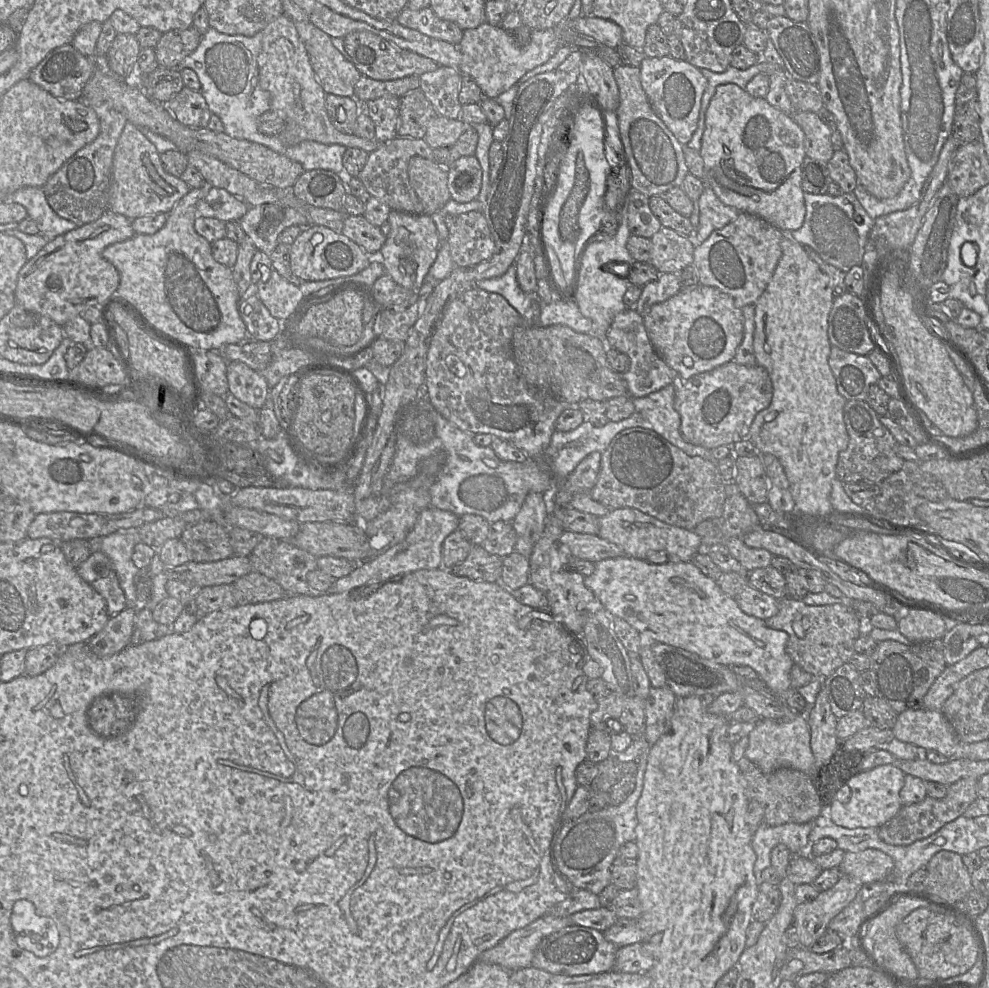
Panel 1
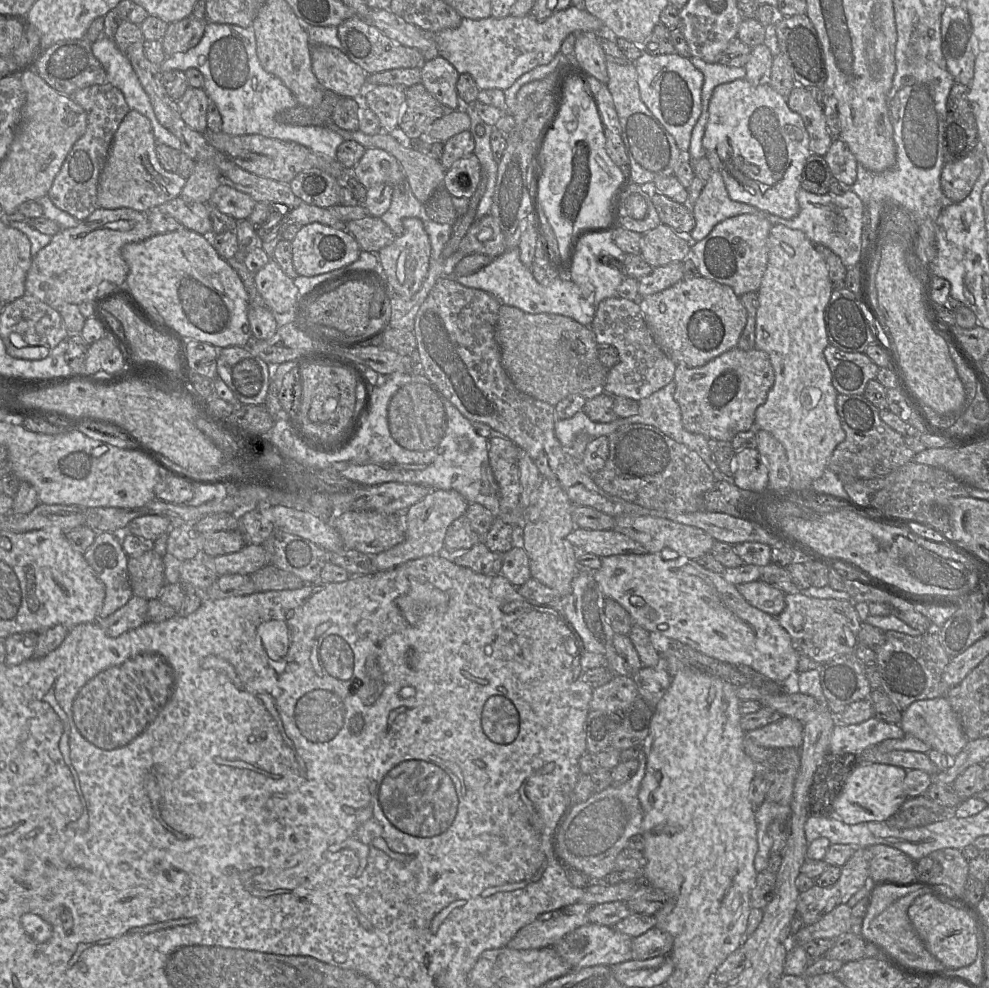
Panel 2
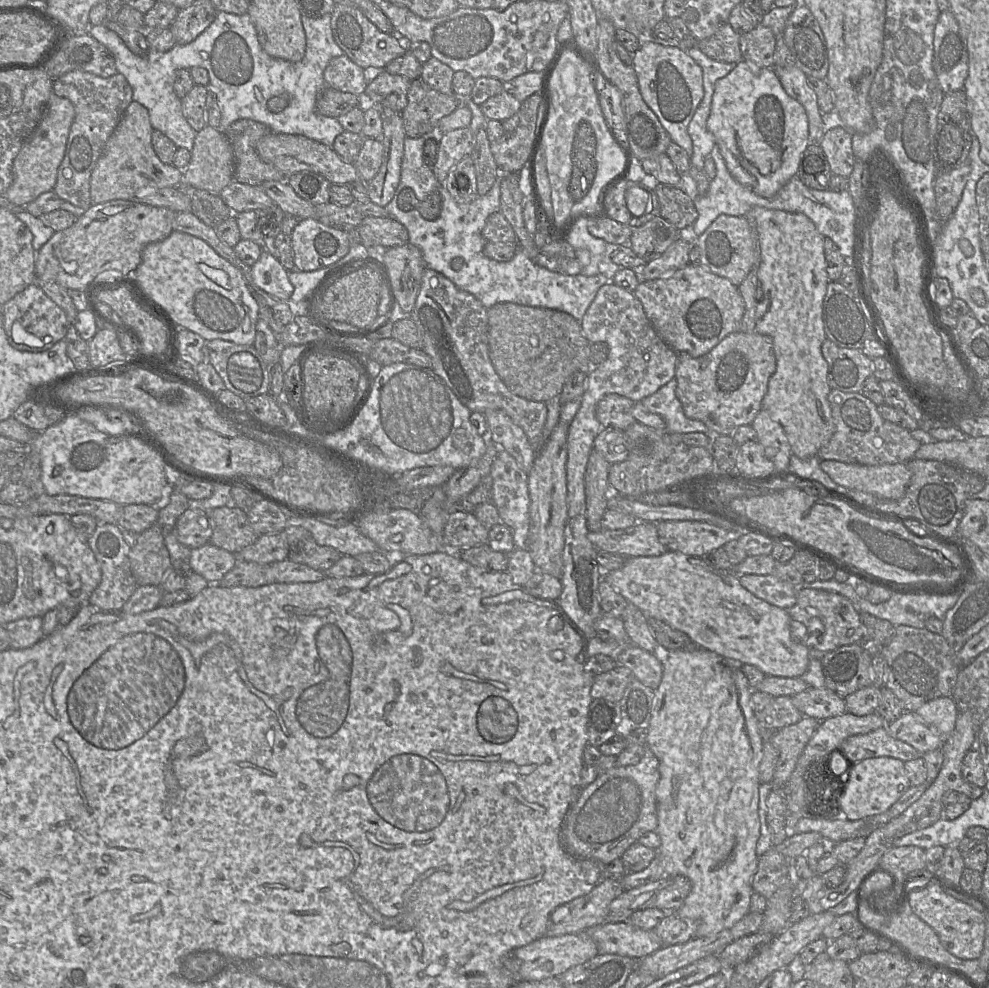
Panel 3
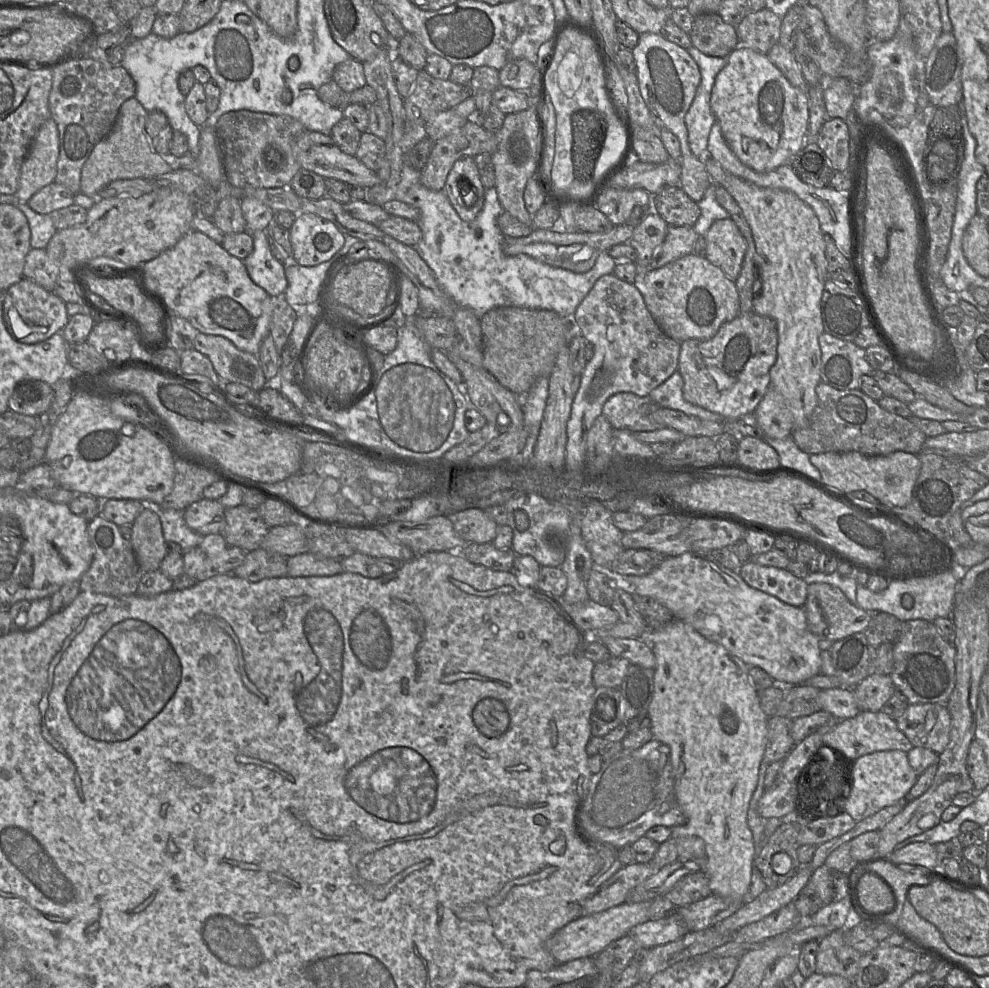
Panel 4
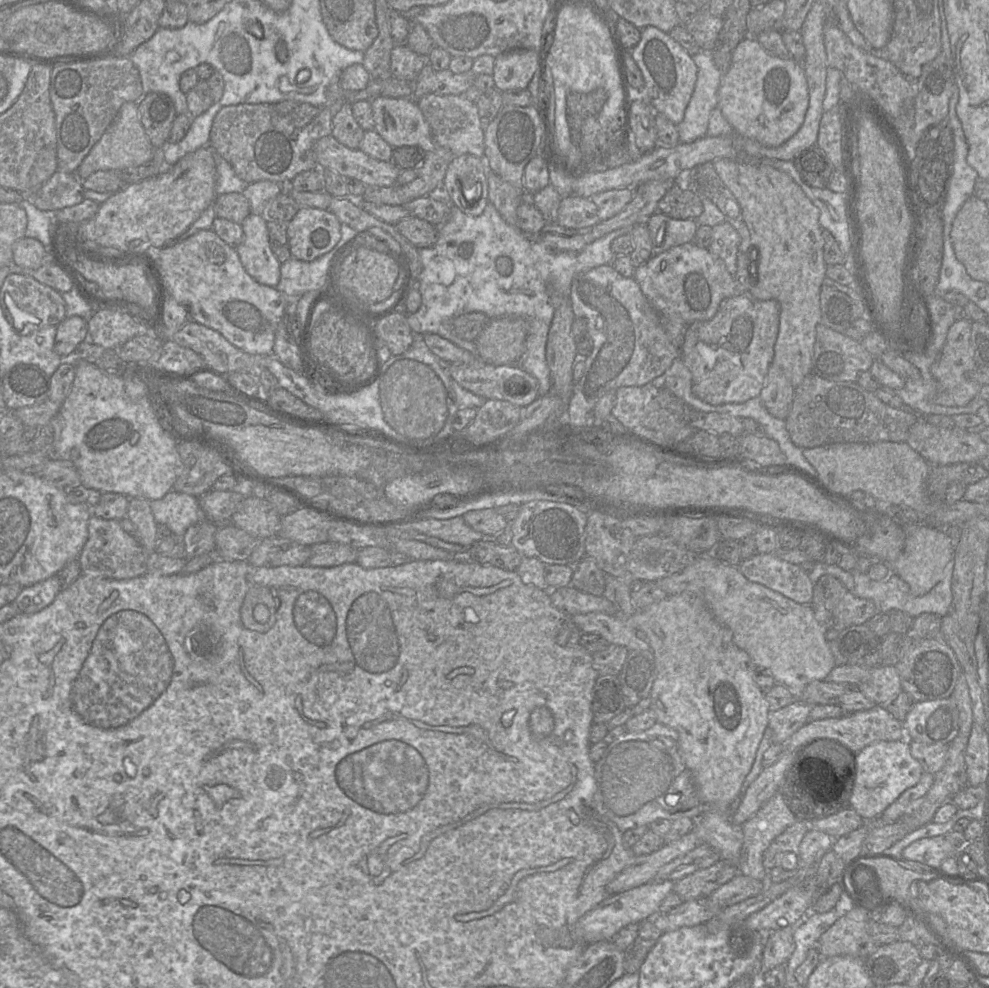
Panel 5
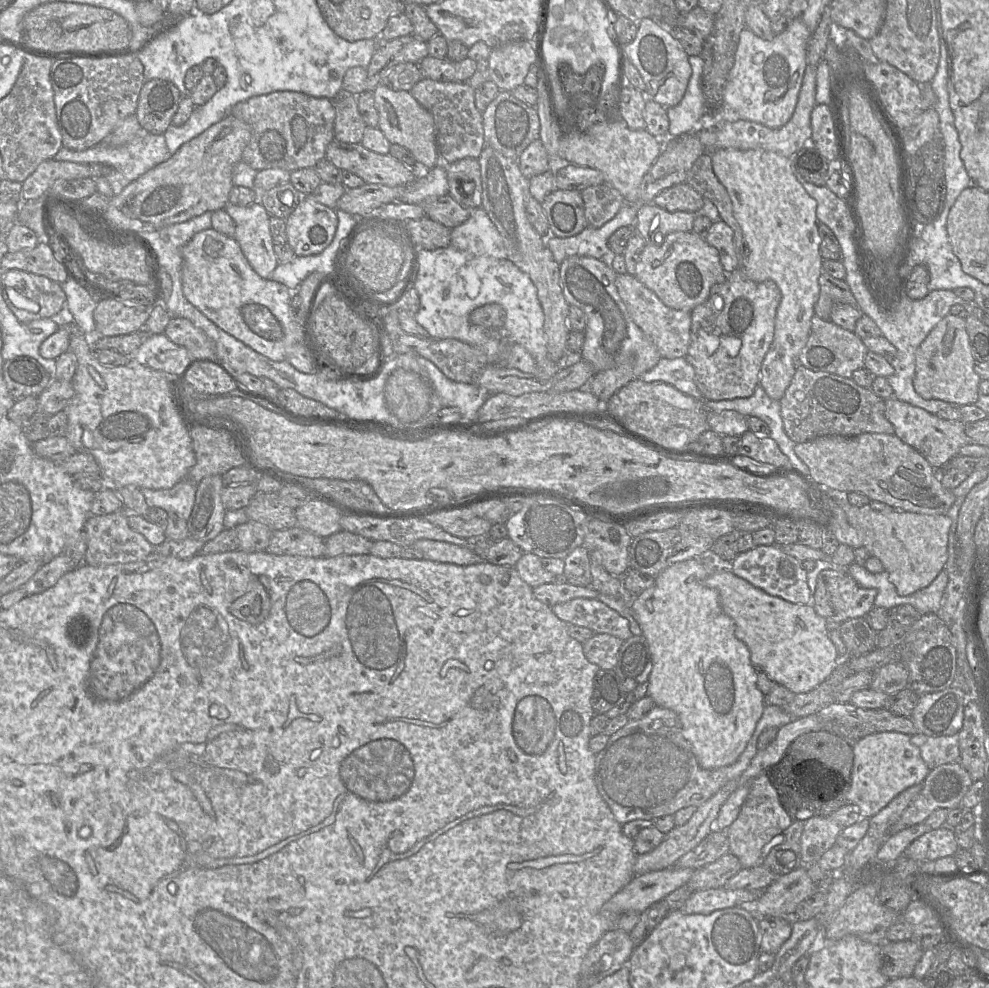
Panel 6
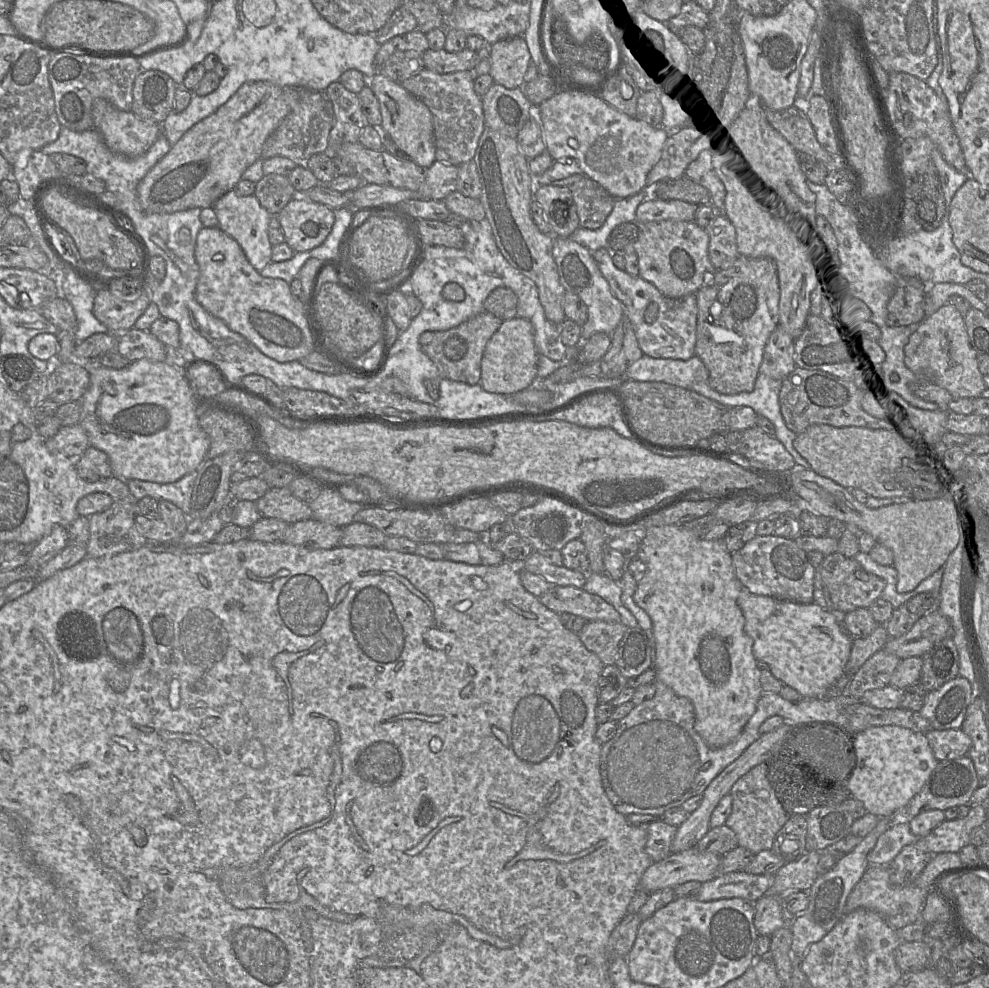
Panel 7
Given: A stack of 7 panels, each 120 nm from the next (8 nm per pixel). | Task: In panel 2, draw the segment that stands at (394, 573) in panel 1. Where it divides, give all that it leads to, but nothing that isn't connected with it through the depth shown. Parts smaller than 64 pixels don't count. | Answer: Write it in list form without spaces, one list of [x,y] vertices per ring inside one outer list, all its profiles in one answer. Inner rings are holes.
[[[455,490],[432,491],[402,514],[404,540],[386,551],[371,556],[375,571],[385,571],[410,560],[442,553],[448,527],[453,521],[465,515],[468,505],[465,498]]]

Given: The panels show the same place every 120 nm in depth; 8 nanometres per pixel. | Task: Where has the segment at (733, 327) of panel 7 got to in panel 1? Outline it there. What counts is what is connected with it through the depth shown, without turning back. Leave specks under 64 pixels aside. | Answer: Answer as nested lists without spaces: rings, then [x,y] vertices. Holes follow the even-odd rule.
[[[734,361],[689,379],[677,374],[673,385],[674,408],[681,418],[683,440],[709,450],[748,438],[755,416],[770,405],[773,396],[771,379],[763,367],[744,366]]]

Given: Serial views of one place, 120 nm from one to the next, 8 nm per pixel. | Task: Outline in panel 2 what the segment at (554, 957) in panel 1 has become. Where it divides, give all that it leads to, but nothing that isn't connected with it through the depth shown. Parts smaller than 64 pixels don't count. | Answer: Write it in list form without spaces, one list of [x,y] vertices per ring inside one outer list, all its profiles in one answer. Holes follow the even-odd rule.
[[[589,922],[569,932],[552,946],[572,969],[580,969],[596,965],[613,966],[632,959],[632,940],[632,937],[619,932],[613,926]]]

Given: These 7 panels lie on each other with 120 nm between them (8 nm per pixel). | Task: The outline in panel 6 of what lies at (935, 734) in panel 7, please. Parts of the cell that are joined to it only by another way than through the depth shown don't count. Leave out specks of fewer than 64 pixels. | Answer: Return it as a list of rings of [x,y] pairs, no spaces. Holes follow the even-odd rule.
[[[917,733],[910,739],[920,749],[921,757],[930,770],[943,764],[960,762],[958,734],[932,737]]]

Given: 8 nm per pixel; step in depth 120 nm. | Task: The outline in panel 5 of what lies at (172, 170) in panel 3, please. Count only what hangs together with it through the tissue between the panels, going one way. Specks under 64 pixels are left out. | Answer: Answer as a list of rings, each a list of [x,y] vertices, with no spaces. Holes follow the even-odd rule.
[[[125,102],[102,137],[83,159],[76,176],[83,181],[99,170],[122,170],[148,164],[153,159],[154,149],[141,123],[137,103]]]

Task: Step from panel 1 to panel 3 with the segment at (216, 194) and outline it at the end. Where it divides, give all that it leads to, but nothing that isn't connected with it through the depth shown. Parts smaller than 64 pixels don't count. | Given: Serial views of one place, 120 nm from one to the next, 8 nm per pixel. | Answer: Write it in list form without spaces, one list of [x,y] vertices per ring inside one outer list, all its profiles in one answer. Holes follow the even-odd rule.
[[[235,180],[219,195],[234,214],[250,210],[263,211],[276,205],[260,186],[251,186]]]

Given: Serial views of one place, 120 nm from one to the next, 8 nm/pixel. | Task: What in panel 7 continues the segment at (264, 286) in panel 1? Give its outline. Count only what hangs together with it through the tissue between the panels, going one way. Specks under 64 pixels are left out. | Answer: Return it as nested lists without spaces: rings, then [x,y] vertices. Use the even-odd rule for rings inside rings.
[[[232,189],[222,195],[212,208],[218,219],[217,227],[239,244],[247,260],[257,272],[272,262],[272,245],[268,236],[268,226],[272,215],[261,206],[255,195],[239,196]]]

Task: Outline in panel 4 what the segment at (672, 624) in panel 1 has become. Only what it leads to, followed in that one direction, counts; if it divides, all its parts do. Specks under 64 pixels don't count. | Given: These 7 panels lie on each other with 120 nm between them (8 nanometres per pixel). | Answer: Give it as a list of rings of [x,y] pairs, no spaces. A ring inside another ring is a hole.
[[[686,552],[680,556],[666,558],[647,575],[617,577],[633,595],[658,600],[670,610],[675,619],[690,625],[707,640],[721,645],[749,667],[761,668],[777,685],[801,685],[813,676],[821,674],[820,639],[809,630],[804,609],[786,604],[774,596],[750,587],[739,574],[725,568],[711,553]]]

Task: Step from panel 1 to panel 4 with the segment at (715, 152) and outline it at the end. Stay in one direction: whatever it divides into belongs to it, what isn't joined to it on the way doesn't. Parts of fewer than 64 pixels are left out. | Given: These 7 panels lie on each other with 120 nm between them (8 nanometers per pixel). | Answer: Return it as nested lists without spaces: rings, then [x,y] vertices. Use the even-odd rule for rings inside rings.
[[[738,45],[727,56],[726,66],[715,78],[710,107],[725,141],[744,165],[757,172],[769,172],[784,164],[792,167],[792,159],[801,150],[808,127],[808,98],[800,89],[790,84],[767,55]]]

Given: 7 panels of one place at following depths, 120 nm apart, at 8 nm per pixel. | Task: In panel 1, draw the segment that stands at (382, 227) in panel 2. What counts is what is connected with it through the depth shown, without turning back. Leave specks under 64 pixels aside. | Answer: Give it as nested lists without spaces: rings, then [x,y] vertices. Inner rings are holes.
[[[347,215],[341,233],[371,256],[377,256],[386,240],[381,228],[371,224],[363,215]]]

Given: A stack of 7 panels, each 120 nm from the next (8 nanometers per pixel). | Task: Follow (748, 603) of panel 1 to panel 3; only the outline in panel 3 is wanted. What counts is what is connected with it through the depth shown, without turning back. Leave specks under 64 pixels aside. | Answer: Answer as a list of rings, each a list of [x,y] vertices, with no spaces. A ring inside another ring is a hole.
[[[747,574],[741,576],[739,582],[754,596],[776,607],[788,610],[796,604],[797,589],[772,574]]]

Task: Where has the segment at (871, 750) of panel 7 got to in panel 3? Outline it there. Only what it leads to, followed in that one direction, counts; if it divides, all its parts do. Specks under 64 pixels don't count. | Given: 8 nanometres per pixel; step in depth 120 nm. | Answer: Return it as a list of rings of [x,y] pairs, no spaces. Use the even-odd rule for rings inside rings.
[[[875,757],[851,764],[840,798],[835,802],[835,818],[866,819],[887,811],[911,787],[904,762],[891,757]]]

